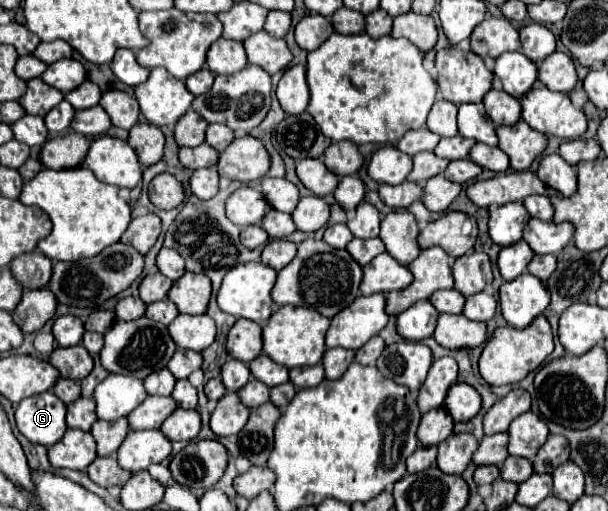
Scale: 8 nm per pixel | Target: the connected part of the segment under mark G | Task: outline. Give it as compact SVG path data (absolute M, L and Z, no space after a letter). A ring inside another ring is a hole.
M54 392L26 398L16 406L16 426L34 444L52 446L66 432L66 404Z

